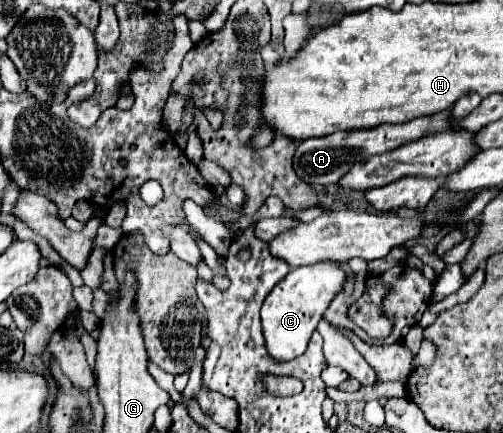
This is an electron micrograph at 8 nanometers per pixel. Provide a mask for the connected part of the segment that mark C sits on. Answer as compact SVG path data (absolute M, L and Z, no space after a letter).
M322 262L314 266L294 268L284 280L272 288L262 304L262 334L266 350L274 362L288 362L304 354L312 332L322 320L330 300L344 284L344 270L336 262Z

